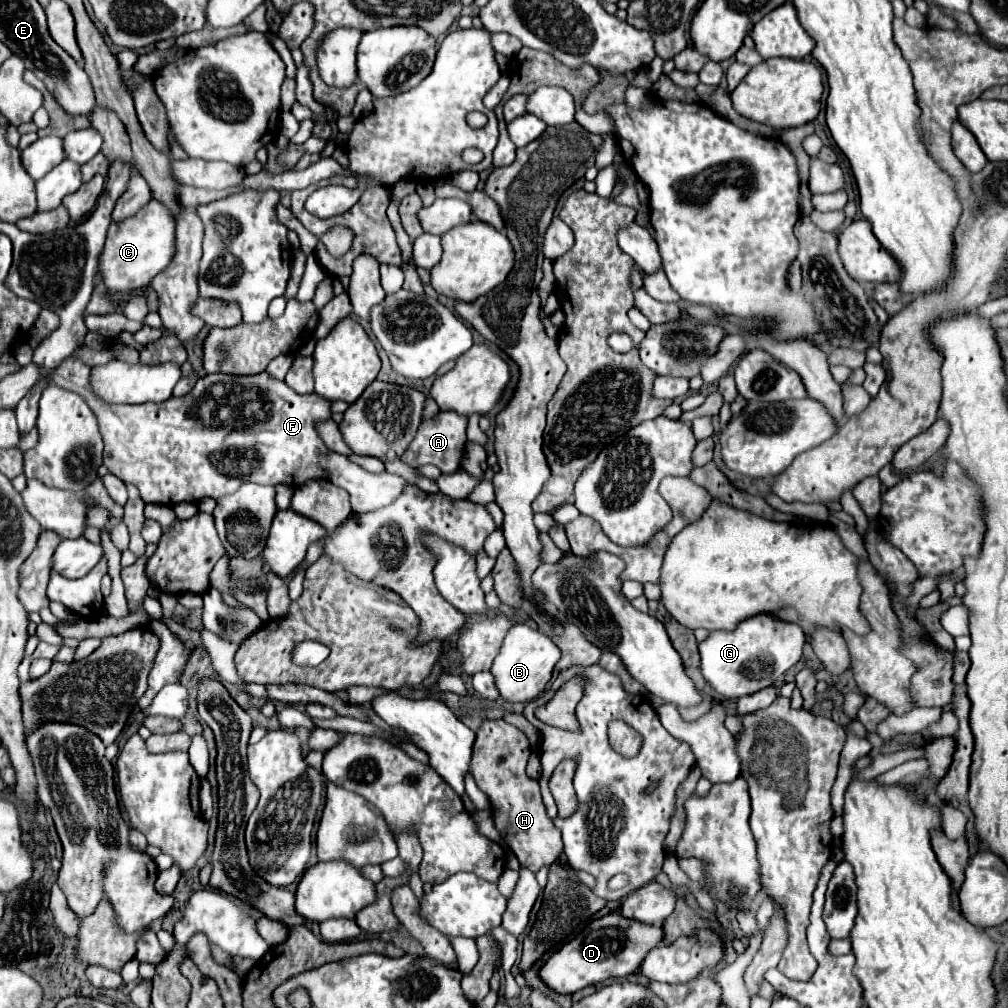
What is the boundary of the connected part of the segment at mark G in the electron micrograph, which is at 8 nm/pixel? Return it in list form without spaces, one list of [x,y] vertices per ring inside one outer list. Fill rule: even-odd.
[[[750,616],[736,630],[714,630],[700,642],[702,674],[710,686],[726,700],[748,696],[762,688],[774,686],[802,658],[806,644],[804,630],[798,624],[784,624],[776,616]]]

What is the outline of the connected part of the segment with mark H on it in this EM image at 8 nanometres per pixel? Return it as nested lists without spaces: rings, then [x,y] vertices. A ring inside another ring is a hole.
[[[503,719],[486,720],[476,732],[472,776],[478,788],[490,800],[498,832],[502,834],[510,850],[516,854],[522,868],[528,868],[536,874],[540,868],[550,866],[562,854],[564,848],[560,830],[546,814],[538,780],[526,776],[528,756],[530,756],[528,738],[516,726],[508,724]]]

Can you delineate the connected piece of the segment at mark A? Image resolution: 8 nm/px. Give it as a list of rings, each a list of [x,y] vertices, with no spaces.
[[[440,412],[434,420],[422,420],[416,438],[408,446],[408,450],[402,456],[402,462],[408,462],[410,466],[414,464],[434,464],[442,472],[454,472],[460,466],[460,452],[466,442],[466,424],[468,418],[460,416],[458,412]]]

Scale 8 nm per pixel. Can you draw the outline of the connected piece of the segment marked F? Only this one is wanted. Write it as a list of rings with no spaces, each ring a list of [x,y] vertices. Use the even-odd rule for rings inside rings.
[[[66,358],[54,372],[54,384],[60,388],[68,388],[90,404],[96,414],[96,422],[100,428],[100,436],[104,440],[104,466],[124,480],[126,484],[134,484],[140,492],[140,498],[146,504],[164,504],[176,506],[180,502],[198,502],[206,496],[218,500],[224,494],[236,492],[242,482],[250,480],[256,484],[276,486],[280,482],[288,486],[302,484],[314,478],[328,478],[332,484],[344,488],[350,494],[350,502],[354,504],[354,512],[370,512],[378,506],[388,506],[396,496],[402,494],[406,480],[396,474],[370,474],[358,464],[350,462],[346,456],[330,452],[320,440],[314,424],[330,418],[330,402],[316,394],[296,394],[290,386],[280,380],[270,378],[266,372],[256,376],[228,376],[228,374],[208,374],[202,376],[190,394],[182,398],[170,398],[166,402],[154,404],[138,404],[138,406],[108,406],[96,398],[96,394],[88,388],[90,366],[82,364],[76,358]],[[220,424],[228,424],[236,432],[220,432]]]

